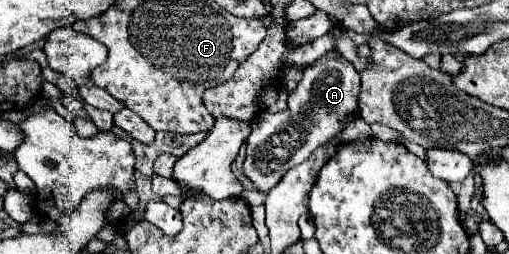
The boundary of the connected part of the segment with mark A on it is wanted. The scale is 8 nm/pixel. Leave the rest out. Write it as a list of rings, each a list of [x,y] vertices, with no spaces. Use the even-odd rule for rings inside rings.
[[[337,50],[327,52],[323,58],[319,58],[319,62],[307,66],[301,82],[297,84],[297,88],[293,92],[289,92],[287,114],[261,112],[251,122],[251,134],[247,138],[247,158],[245,158],[245,164],[243,164],[245,176],[253,182],[253,186],[259,192],[269,192],[283,178],[283,174],[287,170],[291,170],[293,166],[307,160],[317,146],[323,146],[323,144],[331,142],[331,138],[335,138],[339,134],[341,120],[357,110],[357,96],[359,96],[359,72]]]

